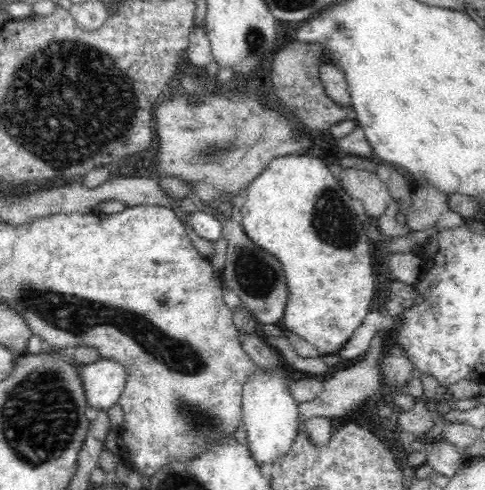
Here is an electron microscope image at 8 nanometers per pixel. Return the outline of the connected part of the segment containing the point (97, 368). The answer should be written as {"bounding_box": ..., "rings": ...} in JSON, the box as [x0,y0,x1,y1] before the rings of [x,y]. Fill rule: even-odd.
{"bounding_box":[78,359,128,410],"rings":[[[100,359],[78,370],[85,385],[91,408],[108,410],[118,402],[125,388],[128,372],[112,359]]]}

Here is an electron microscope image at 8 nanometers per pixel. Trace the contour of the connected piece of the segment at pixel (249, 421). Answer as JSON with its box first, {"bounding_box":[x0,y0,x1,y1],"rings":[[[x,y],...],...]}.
{"bounding_box":[241,362,299,466],"rings":[[[276,362],[272,368],[258,368],[254,374],[246,376],[242,394],[241,418],[244,423],[244,432],[249,450],[252,450],[253,459],[260,466],[273,465],[276,458],[282,458],[290,450],[290,444],[294,442],[298,433],[299,416],[297,402],[288,392],[284,380],[288,376],[284,366],[278,366]]]}

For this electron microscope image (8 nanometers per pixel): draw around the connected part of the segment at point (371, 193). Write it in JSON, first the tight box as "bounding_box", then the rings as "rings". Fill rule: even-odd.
{"bounding_box":[339,168,392,218],"rings":[[[346,168],[341,172],[339,182],[346,194],[362,202],[365,212],[372,218],[380,218],[392,200],[389,190],[376,172]]]}

